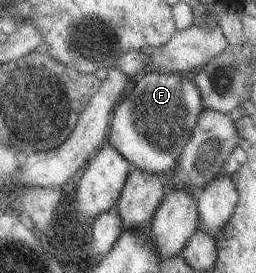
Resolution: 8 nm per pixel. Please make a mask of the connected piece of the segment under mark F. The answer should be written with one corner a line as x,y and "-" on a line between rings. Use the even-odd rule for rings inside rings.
150,71
132,87
130,95
114,107
106,144
118,151
132,169
144,173
170,175
176,169
178,153
186,145
192,129
204,111
202,93
189,75

